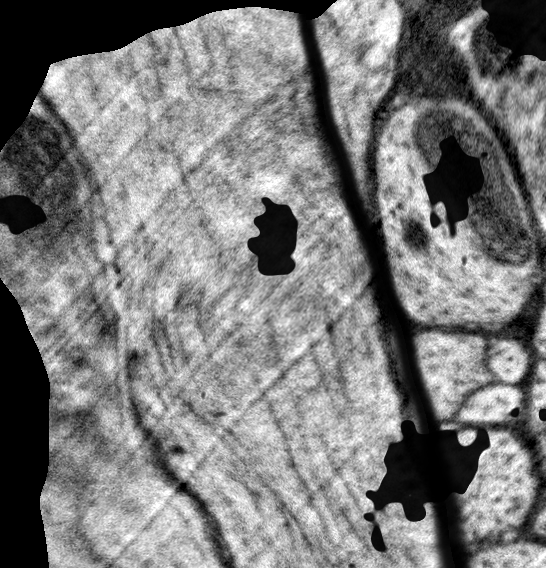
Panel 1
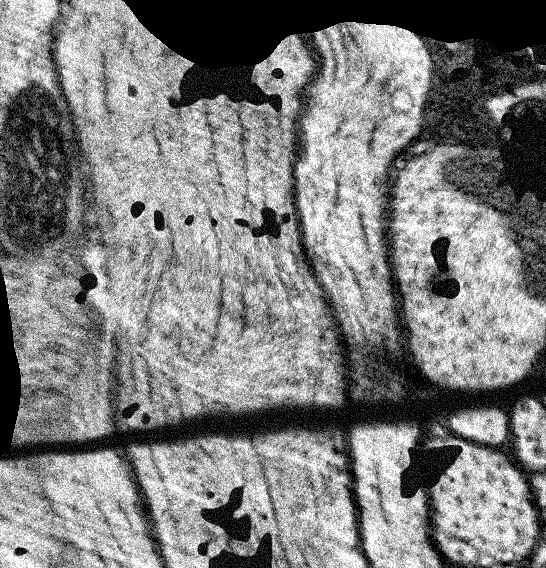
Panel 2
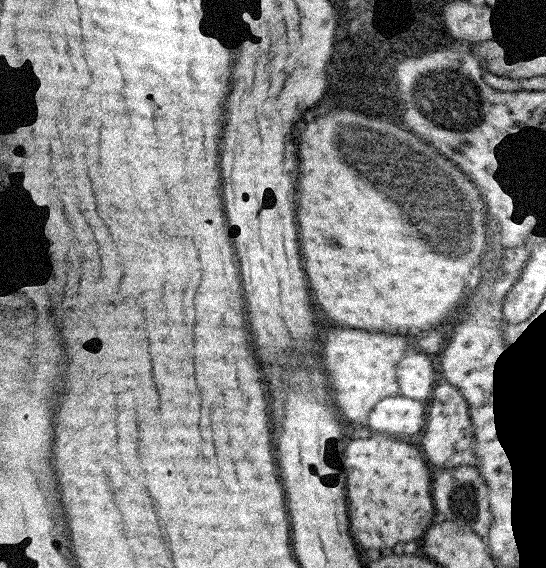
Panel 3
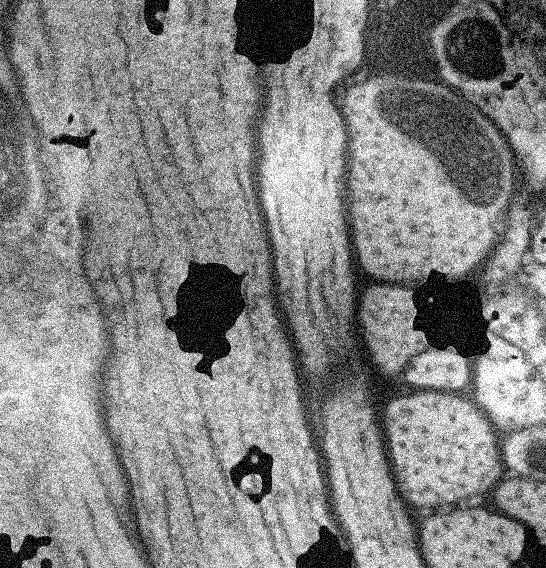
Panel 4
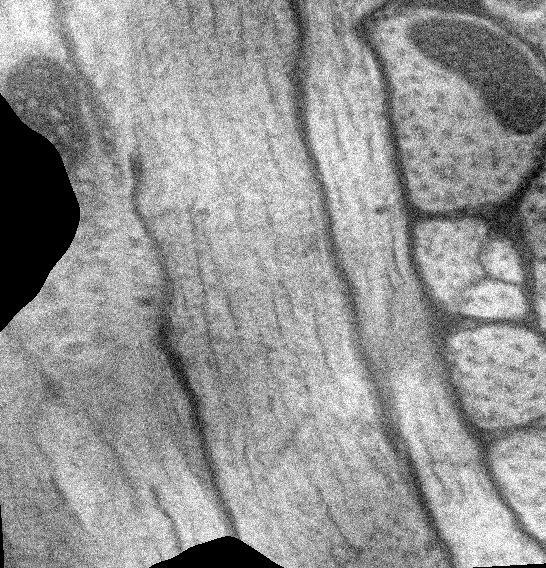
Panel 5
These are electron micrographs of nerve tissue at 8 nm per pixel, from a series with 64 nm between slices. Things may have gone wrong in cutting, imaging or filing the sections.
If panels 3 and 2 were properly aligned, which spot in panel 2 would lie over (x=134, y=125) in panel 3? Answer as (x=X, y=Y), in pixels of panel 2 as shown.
(x=215, y=139)

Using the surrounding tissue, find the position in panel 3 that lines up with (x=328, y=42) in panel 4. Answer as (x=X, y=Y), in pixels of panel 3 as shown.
(x=290, y=75)

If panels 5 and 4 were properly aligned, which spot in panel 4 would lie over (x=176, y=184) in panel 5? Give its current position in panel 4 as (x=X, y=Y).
(x=129, y=243)

